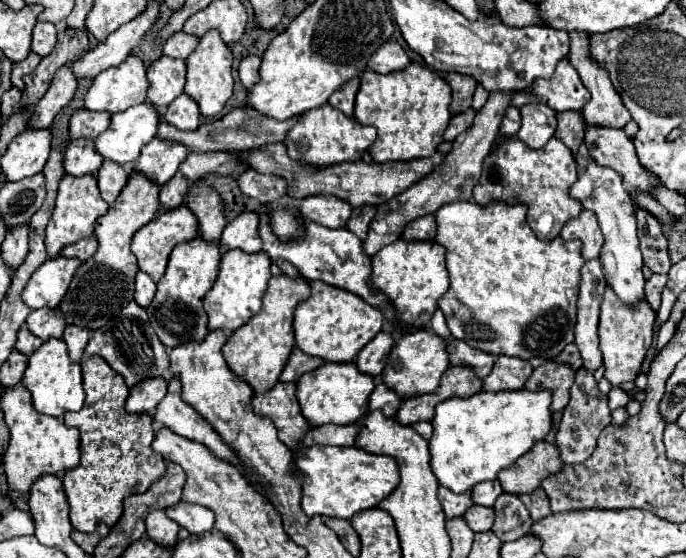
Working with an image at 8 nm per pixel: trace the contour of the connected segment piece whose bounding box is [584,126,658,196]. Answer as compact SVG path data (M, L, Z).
M588 126L584 142L596 164L610 166L624 176L624 188L628 194L646 192L652 196L658 178L640 164L632 140L622 130Z

